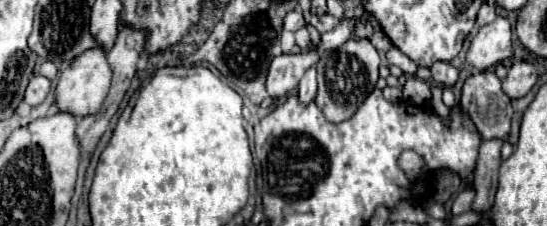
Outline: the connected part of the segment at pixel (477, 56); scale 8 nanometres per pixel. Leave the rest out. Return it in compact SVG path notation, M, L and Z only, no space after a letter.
M497 17L489 25L483 25L473 37L467 51L467 63L477 71L487 71L503 59L509 59L511 53L511 23L507 17Z

